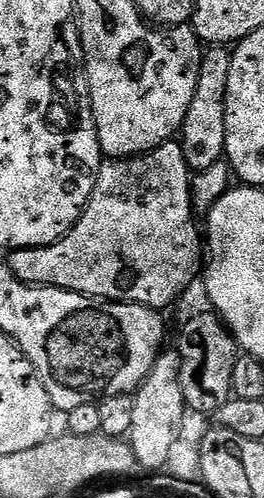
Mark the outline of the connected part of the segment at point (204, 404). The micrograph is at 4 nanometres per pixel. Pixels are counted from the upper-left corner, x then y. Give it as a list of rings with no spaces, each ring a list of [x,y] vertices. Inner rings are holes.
[[[217,314],[194,315],[178,331],[176,350],[182,359],[180,385],[191,412],[213,416],[232,398],[232,365],[240,354],[238,342]]]

